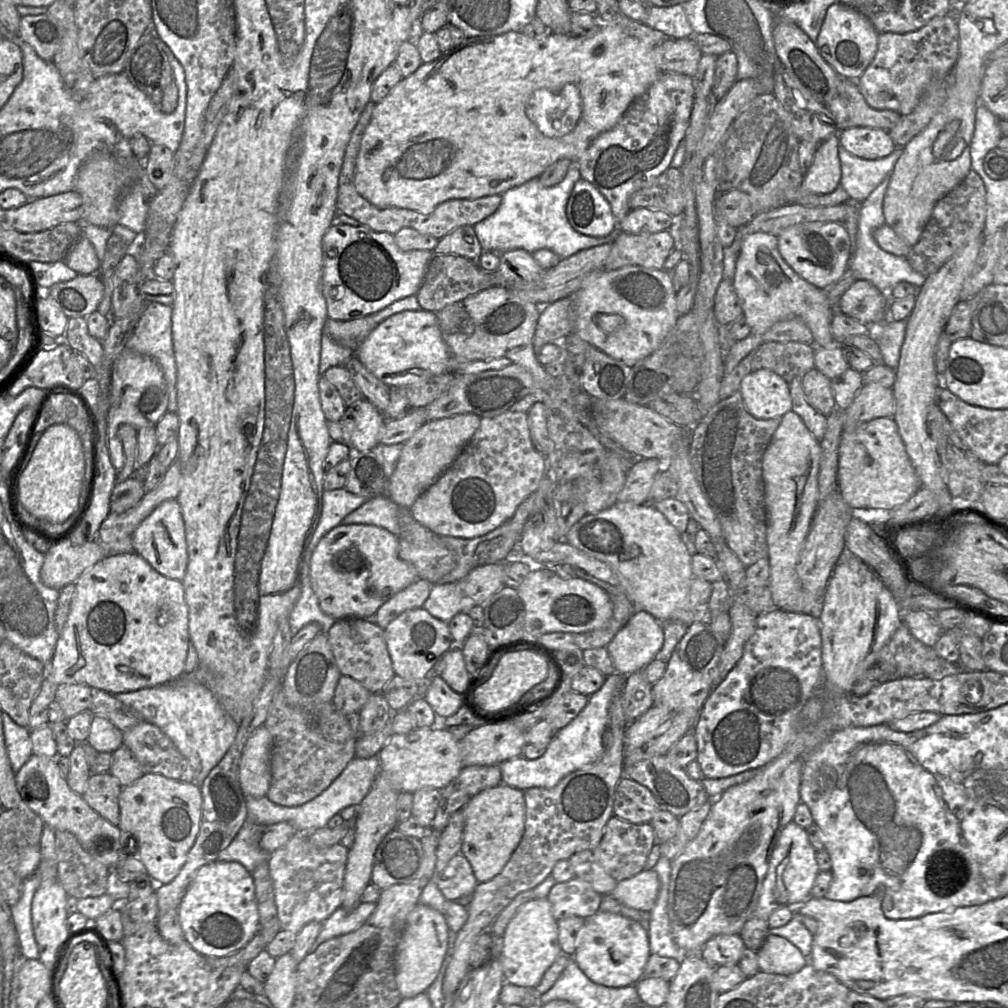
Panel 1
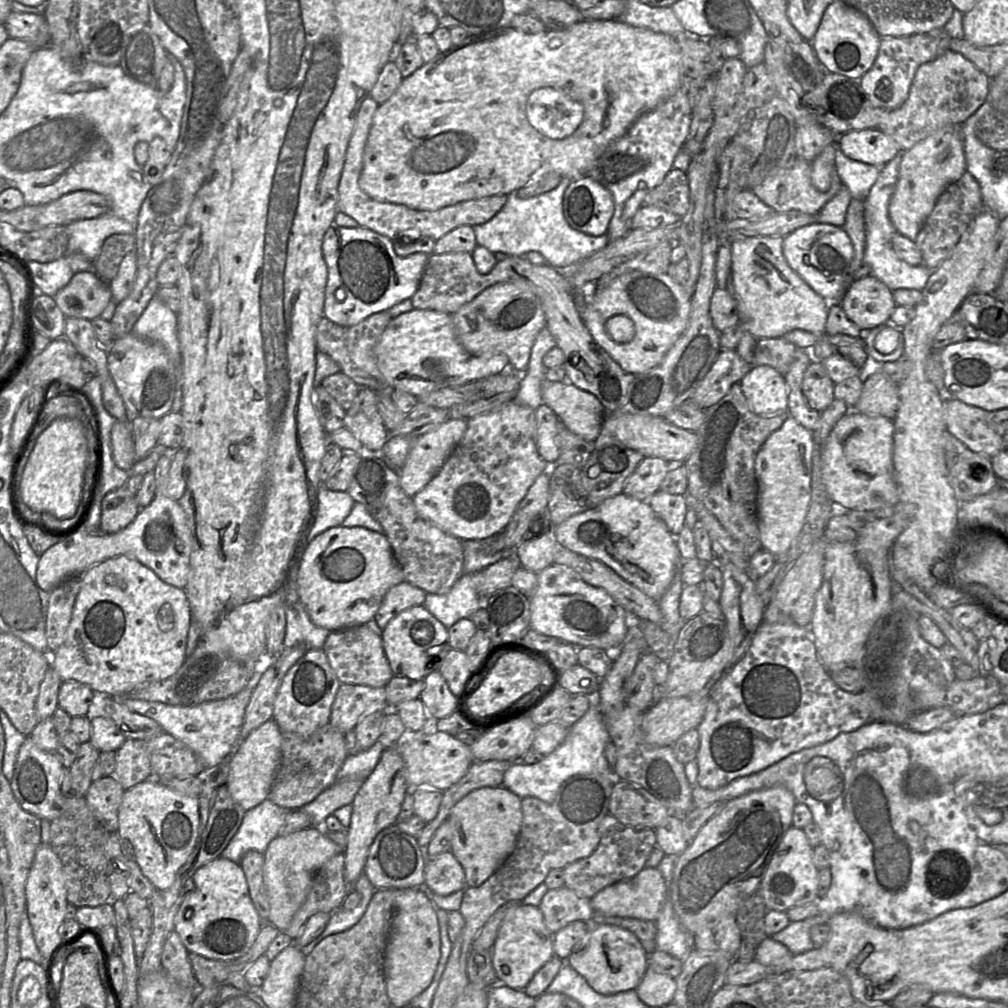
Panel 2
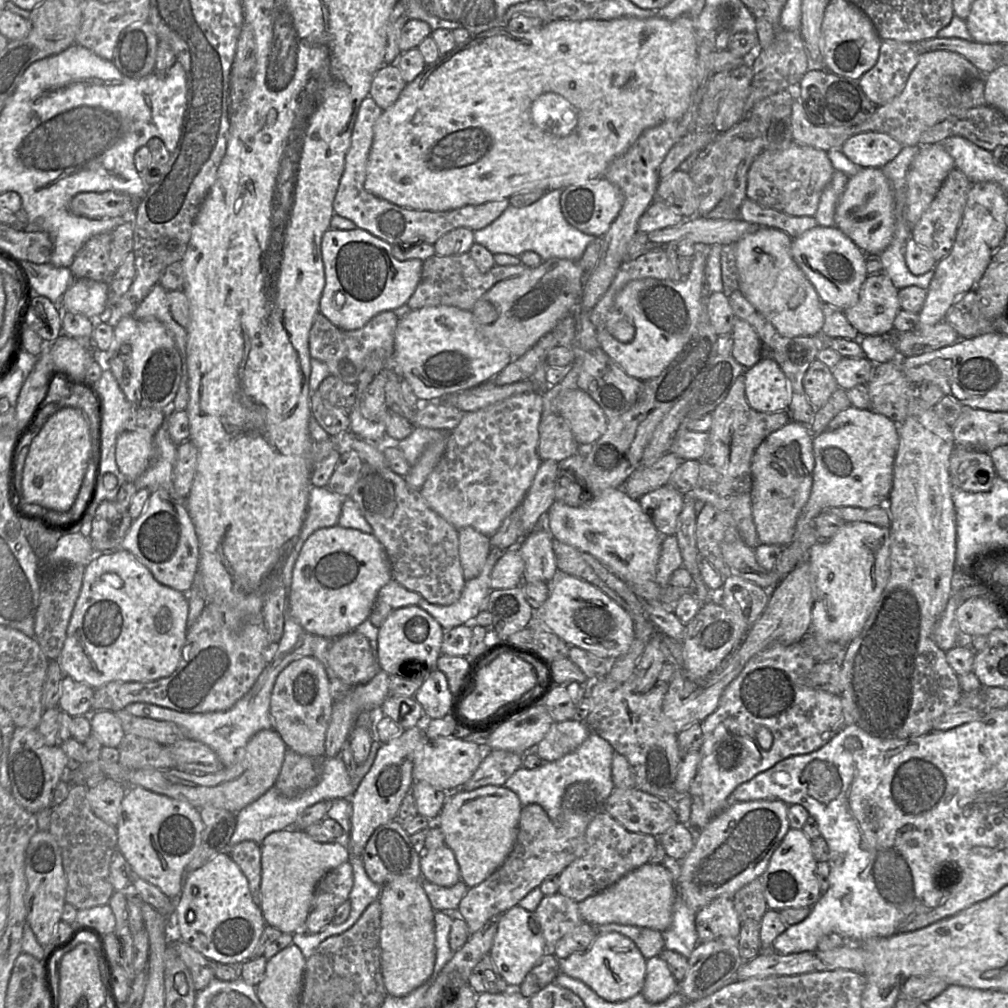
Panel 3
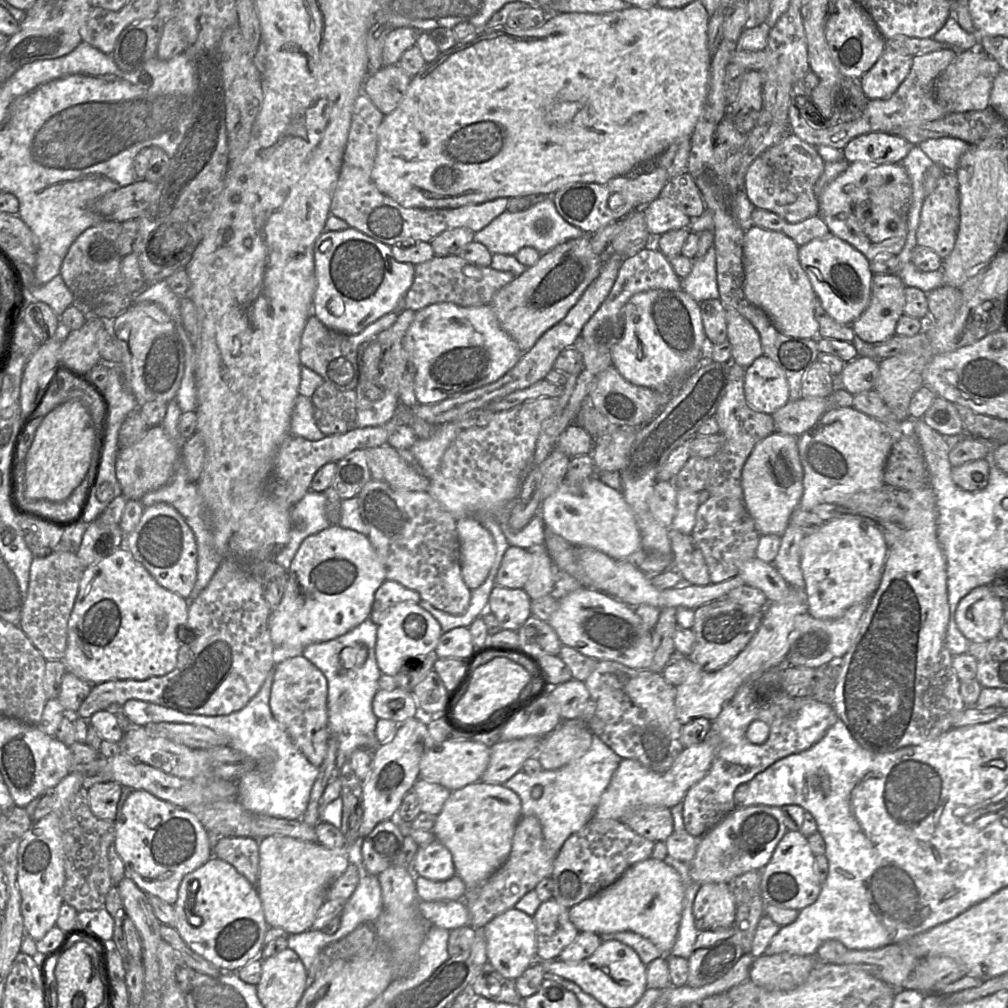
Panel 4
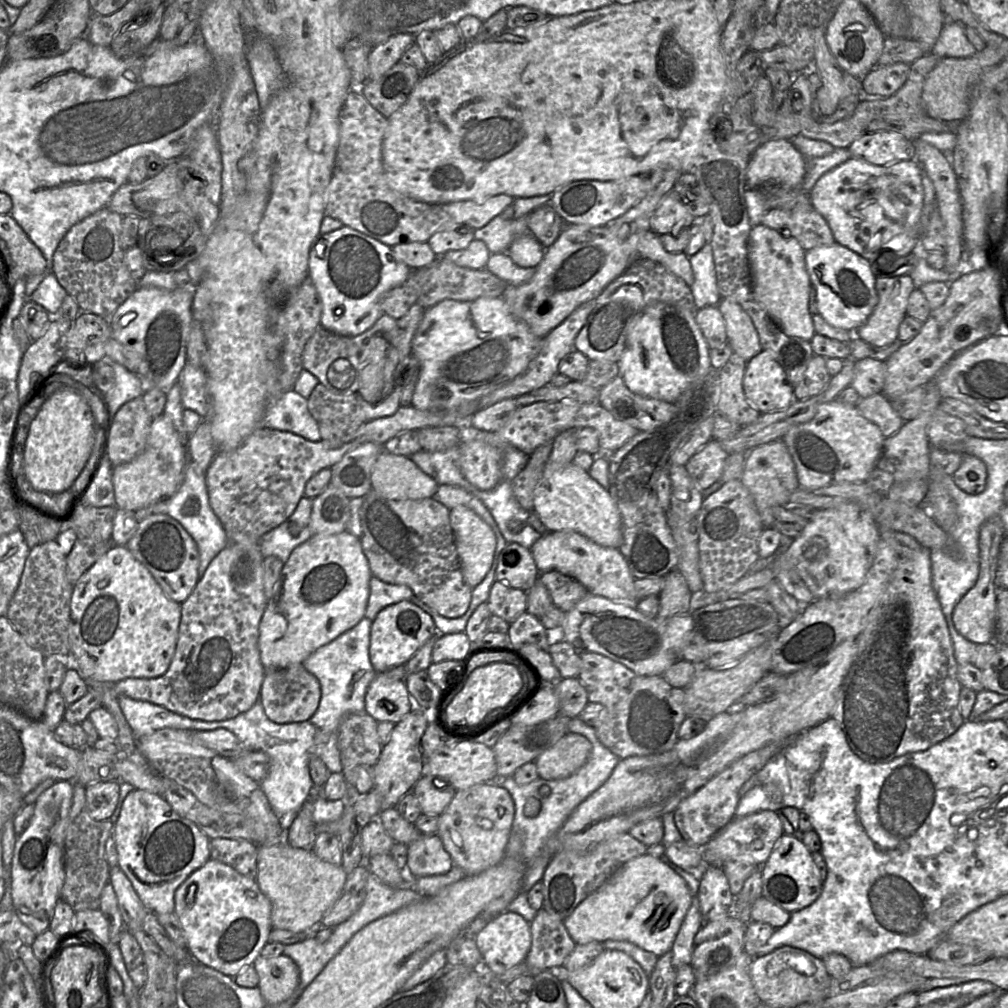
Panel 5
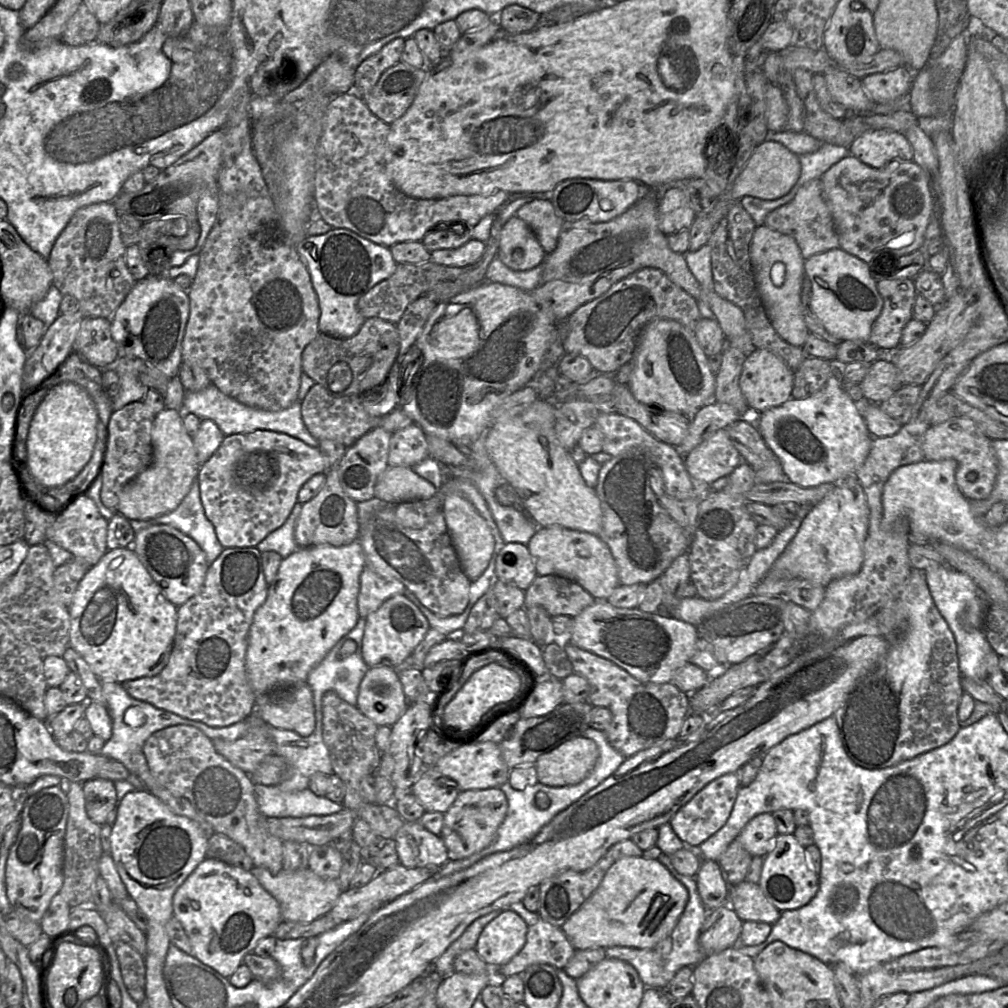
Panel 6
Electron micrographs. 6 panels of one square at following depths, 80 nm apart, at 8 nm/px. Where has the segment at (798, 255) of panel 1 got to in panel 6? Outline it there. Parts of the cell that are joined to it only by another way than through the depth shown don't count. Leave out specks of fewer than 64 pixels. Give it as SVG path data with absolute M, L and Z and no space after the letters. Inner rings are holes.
M839 247L806 259L804 272L811 282L810 309L824 328L841 341L869 342L872 325L882 310L883 299L868 264Z

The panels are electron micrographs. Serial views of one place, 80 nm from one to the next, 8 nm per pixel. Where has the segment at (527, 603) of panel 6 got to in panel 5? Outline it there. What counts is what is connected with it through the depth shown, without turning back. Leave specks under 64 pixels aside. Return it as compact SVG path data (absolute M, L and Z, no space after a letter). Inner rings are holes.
M558 571L540 573L538 580L547 588L552 605L563 612L571 610L589 593L579 581Z

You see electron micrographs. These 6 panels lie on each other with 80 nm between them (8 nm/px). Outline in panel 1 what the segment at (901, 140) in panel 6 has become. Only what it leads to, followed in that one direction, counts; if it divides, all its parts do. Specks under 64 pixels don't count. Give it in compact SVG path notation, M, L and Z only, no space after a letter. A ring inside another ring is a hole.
M850 127L838 133L839 145L849 153L868 160L880 159L897 147L888 131L881 128Z

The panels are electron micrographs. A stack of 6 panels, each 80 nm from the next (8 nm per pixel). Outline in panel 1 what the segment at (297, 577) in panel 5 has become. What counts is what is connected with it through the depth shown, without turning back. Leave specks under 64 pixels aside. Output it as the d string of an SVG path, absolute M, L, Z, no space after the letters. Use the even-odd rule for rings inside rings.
M339 525L323 536L314 549L309 564L309 578L321 610L335 620L364 619L396 593L418 580L416 569L398 556L398 537L390 531L373 525Z

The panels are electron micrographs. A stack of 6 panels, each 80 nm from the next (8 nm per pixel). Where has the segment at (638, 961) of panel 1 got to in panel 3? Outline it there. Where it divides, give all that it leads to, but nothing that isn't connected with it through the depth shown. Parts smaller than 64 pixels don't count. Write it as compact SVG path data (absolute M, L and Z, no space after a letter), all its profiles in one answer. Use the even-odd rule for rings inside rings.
M618 932L598 934L586 951L559 961L559 972L582 981L608 1002L627 1000L639 994L644 986L647 960L630 938Z

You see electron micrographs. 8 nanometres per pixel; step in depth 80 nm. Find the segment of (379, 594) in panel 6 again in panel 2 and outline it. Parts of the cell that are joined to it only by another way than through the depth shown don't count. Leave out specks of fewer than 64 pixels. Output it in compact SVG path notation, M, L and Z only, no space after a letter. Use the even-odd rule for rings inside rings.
M406 581L399 583L387 591L374 620L378 627L383 630L390 620L400 612L413 606L421 606L426 595L424 590Z

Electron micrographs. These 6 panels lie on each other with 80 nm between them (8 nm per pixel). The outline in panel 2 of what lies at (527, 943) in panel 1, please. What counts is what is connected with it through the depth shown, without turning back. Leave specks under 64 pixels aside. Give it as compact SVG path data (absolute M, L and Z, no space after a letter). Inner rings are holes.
M520 904L511 907L491 948L492 964L499 983L524 990L534 974L554 955L553 937L538 906Z

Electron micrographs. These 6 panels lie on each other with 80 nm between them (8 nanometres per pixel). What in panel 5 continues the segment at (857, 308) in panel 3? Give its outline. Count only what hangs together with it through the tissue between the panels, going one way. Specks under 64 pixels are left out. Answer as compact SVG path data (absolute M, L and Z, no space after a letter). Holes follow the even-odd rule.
M909 275L876 278L878 302L865 321L854 333L867 343L880 347L898 340L898 329L907 315L908 299L915 290Z

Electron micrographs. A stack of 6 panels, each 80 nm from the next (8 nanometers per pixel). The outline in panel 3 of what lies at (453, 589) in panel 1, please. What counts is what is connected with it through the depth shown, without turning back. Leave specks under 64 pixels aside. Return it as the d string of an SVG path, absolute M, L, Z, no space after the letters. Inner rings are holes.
M492 549L481 573L465 582L460 598L447 606L431 604L421 599L417 604L421 609L429 613L443 628L450 630L463 624L473 624L473 620L483 609L490 589L490 575L497 563L497 558L502 556L501 550Z

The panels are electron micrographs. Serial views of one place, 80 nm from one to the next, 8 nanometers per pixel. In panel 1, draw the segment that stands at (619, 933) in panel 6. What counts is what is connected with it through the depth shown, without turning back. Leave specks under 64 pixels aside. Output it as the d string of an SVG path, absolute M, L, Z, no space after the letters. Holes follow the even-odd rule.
M644 869L638 874L620 881L610 895L624 905L650 912L660 891L660 878L653 869Z

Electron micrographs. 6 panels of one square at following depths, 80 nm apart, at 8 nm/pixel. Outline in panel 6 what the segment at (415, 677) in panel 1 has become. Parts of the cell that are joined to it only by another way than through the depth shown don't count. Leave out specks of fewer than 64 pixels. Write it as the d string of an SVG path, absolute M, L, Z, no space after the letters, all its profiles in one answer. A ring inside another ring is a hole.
M403 594L386 600L375 612L365 619L362 640L362 657L369 668L396 667L411 656L417 645L431 628L427 618Z

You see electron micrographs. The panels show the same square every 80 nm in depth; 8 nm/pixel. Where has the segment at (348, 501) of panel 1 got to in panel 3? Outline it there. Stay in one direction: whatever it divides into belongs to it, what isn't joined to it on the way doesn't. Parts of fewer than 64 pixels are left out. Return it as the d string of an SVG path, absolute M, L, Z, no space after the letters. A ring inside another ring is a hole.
M327 487L310 489L306 518L296 544L281 571L284 586L291 580L295 562L307 538L321 528L338 525L344 499Z

